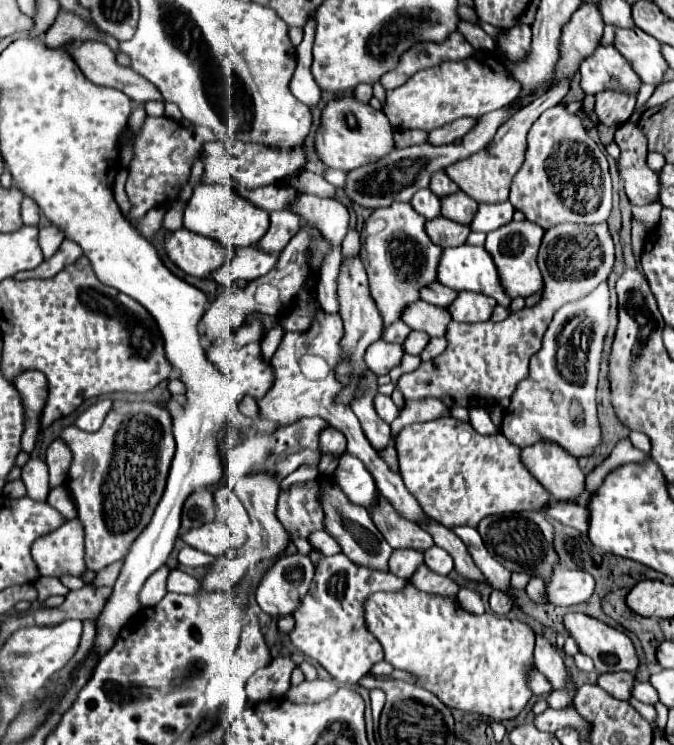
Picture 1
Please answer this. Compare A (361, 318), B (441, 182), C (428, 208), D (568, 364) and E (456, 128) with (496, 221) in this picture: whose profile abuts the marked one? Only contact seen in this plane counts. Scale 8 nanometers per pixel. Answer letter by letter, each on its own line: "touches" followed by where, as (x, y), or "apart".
A: apart
B: apart
C: apart
D: apart
E: apart

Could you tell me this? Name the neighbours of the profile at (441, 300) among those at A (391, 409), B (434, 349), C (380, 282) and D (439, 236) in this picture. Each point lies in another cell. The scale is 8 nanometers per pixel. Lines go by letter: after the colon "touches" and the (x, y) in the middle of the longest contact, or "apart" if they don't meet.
A: apart
B: apart
C: touches (424, 287)
D: apart

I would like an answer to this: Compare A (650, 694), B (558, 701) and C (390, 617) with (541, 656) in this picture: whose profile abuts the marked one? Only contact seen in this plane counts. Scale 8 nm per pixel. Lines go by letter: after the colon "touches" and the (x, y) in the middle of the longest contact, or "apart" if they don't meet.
A: apart
B: touches (562, 689)
C: touches (533, 650)

